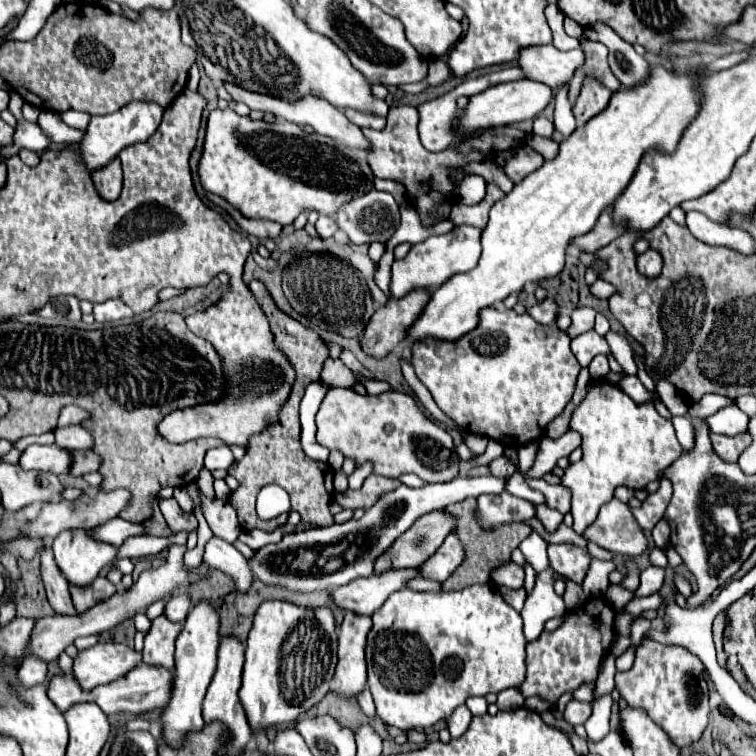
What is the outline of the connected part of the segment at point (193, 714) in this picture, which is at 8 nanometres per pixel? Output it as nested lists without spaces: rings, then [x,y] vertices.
[[[200,600],[186,616],[184,628],[176,638],[176,666],[174,666],[174,690],[168,706],[162,712],[162,734],[172,746],[182,746],[182,738],[190,730],[202,730],[202,700],[206,688],[216,672],[216,652],[220,644],[220,614],[208,602]]]

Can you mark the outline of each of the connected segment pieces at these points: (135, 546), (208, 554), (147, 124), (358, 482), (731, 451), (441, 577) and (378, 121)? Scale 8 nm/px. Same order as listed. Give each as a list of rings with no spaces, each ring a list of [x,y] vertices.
[[[186,532],[172,534],[170,538],[158,538],[158,536],[142,536],[142,538],[128,538],[120,548],[118,548],[118,558],[124,556],[150,556],[150,554],[160,554],[164,548],[172,544],[184,544],[188,538]]]
[[[210,538],[204,548],[204,562],[216,570],[222,570],[234,578],[234,584],[238,590],[250,588],[250,566],[248,560],[234,548],[234,544],[228,544],[222,538]]]
[[[140,100],[140,102],[130,102],[112,114],[92,116],[92,122],[86,128],[86,136],[80,142],[82,160],[86,162],[86,168],[94,170],[98,166],[104,166],[106,162],[110,162],[110,158],[118,156],[122,148],[132,146],[134,142],[146,142],[146,138],[150,138],[160,126],[162,114],[164,114],[164,108],[160,104]]]
[[[366,462],[366,464],[362,464],[362,466],[358,466],[352,474],[350,474],[350,488],[354,488],[354,490],[358,490],[362,484],[364,484],[364,480],[372,474],[372,470],[374,470],[374,466],[372,466],[372,462]]]
[[[748,431],[741,435],[732,436],[732,438],[720,434],[712,434],[710,438],[712,438],[712,446],[714,446],[716,454],[718,454],[722,460],[726,460],[726,462],[736,462],[738,456],[740,456],[740,454],[750,446],[750,442],[752,442],[751,435]]]
[[[450,534],[444,540],[444,544],[438,548],[438,554],[434,554],[434,558],[430,558],[424,564],[426,570],[430,570],[430,574],[422,574],[422,576],[444,582],[462,564],[462,560],[464,560],[464,546],[456,534]]]
[[[344,108],[342,110],[346,114],[346,118],[350,122],[354,122],[356,126],[366,126],[366,128],[374,128],[374,130],[382,130],[386,126],[386,118],[376,116],[376,114],[368,114],[368,112],[360,112],[354,108]]]

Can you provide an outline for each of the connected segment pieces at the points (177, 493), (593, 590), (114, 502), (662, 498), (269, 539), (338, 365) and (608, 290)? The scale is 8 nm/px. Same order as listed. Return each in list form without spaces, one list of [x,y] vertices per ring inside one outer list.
[[[175,487],[173,496],[176,498],[184,512],[189,514],[194,513],[194,503],[189,496],[186,487]]]
[[[592,560],[590,562],[590,568],[588,568],[588,574],[582,582],[582,590],[586,594],[588,600],[592,598],[604,598],[606,594],[606,588],[608,588],[608,574],[614,570],[614,564],[612,561],[607,560]]]
[[[98,490],[96,494],[82,494],[80,498],[68,502],[68,500],[58,500],[58,502],[46,502],[42,506],[42,510],[38,512],[38,516],[34,518],[34,522],[28,522],[24,528],[24,534],[28,538],[56,538],[64,528],[94,528],[100,526],[116,516],[120,516],[122,510],[126,510],[130,506],[132,494],[128,490],[112,490],[112,492],[104,492]]]
[[[662,480],[660,488],[654,494],[648,494],[648,498],[642,502],[640,508],[630,508],[634,514],[634,520],[644,532],[650,532],[658,520],[662,520],[666,506],[670,502],[673,493],[672,483]]]
[[[299,523],[298,525],[291,526],[285,525],[283,527],[277,528],[274,532],[264,532],[259,529],[254,529],[250,531],[242,531],[238,540],[242,543],[248,545],[251,549],[257,550],[267,544],[278,543],[282,537],[291,532],[300,532],[308,529],[317,528],[316,524],[313,523]]]
[[[338,358],[326,360],[326,366],[322,370],[322,380],[328,380],[328,386],[340,386],[340,388],[350,388],[350,390],[358,382],[356,374],[350,368],[346,368],[342,364],[342,360],[338,360]]]
[[[596,280],[592,286],[590,286],[592,294],[598,296],[598,298],[610,298],[614,294],[614,286],[610,286],[608,282],[602,282],[602,280]]]

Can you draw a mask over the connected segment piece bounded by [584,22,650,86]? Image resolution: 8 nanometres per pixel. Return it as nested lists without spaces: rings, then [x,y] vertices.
[[[596,22],[584,28],[584,36],[594,42],[602,42],[608,48],[608,62],[622,86],[634,86],[648,76],[648,62],[634,50],[632,44],[624,42],[608,24]]]

